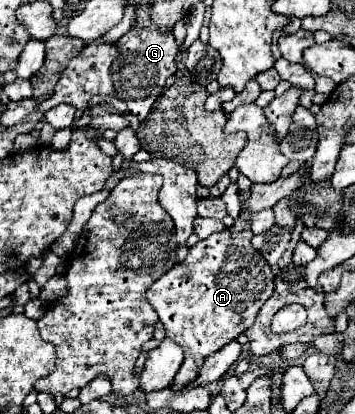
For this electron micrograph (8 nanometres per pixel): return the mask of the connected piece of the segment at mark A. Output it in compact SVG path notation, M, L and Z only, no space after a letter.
M251 229L243 233L213 233L191 247L181 265L175 265L149 287L147 299L165 325L167 339L181 345L185 351L185 361L171 389L187 385L211 353L245 333L255 323L257 311L273 295L271 267L261 253L251 247L251 237Z

